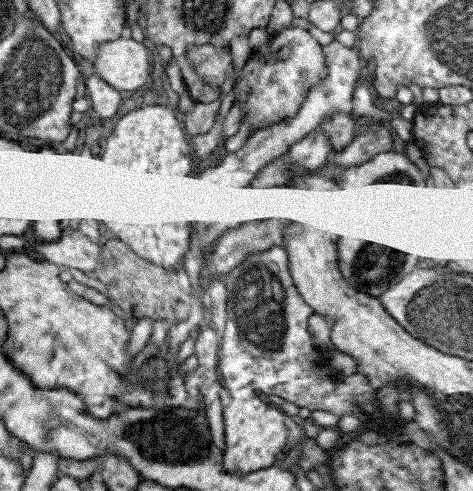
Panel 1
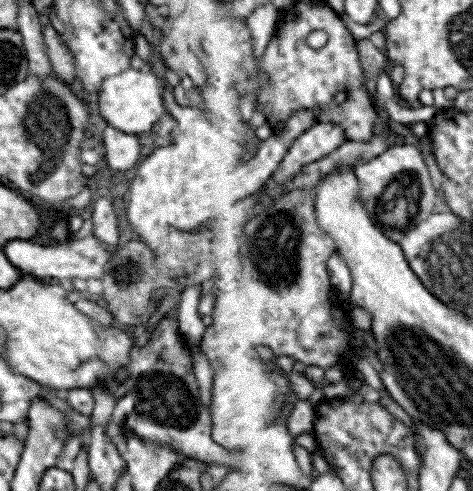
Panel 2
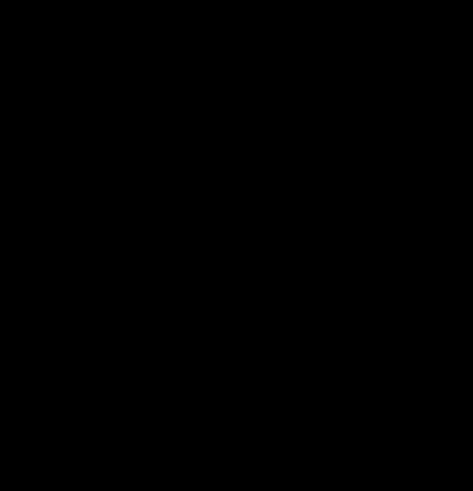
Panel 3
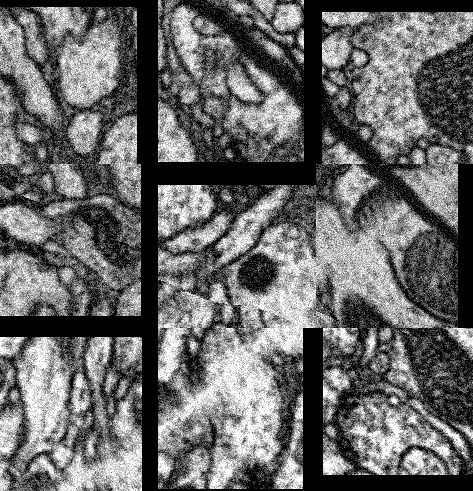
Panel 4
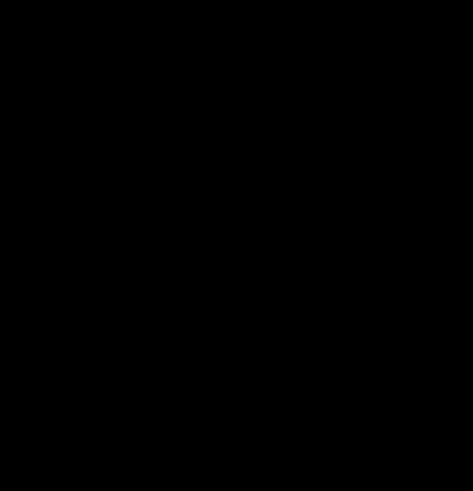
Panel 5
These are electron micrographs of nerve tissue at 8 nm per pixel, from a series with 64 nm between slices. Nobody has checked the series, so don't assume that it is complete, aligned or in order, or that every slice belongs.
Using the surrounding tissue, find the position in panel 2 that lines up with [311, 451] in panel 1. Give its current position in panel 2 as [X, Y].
[304, 414]

